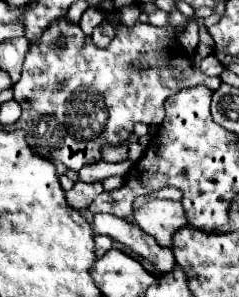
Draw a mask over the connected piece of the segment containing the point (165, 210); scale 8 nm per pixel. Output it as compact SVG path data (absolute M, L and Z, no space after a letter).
M173 200L147 202L143 208L135 210L133 216L135 222L157 240L157 244L163 244L163 248L173 248L173 236L179 228L189 224L183 204Z

